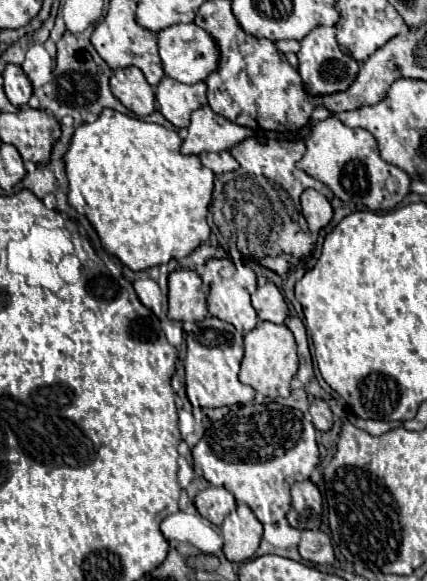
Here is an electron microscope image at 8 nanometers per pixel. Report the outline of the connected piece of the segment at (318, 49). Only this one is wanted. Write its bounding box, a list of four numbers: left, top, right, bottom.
[297,27,359,97]

